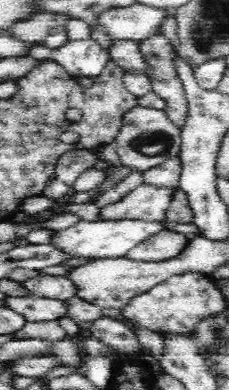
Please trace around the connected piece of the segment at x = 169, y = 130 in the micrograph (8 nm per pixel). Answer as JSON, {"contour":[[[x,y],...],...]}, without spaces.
{"contour":[[[136,106],[122,117],[122,128],[114,138],[121,163],[136,171],[144,172],[179,156],[181,151],[181,128],[176,126],[166,112],[157,108]]]}

